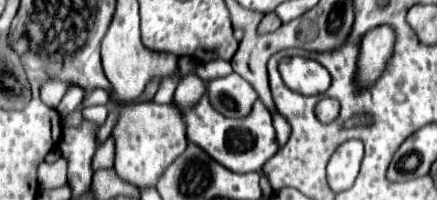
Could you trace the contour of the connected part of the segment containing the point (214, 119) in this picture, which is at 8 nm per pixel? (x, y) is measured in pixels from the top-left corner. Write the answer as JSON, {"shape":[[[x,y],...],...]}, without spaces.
{"shape":[[[207,93],[193,107],[183,107],[177,101],[173,101],[173,105],[179,109],[187,127],[187,141],[203,149],[211,159],[215,159],[229,171],[261,171],[265,161],[279,151],[279,143],[275,139],[275,129],[271,123],[271,113],[261,101],[255,103],[255,119],[225,119],[219,111],[213,109]]]}

